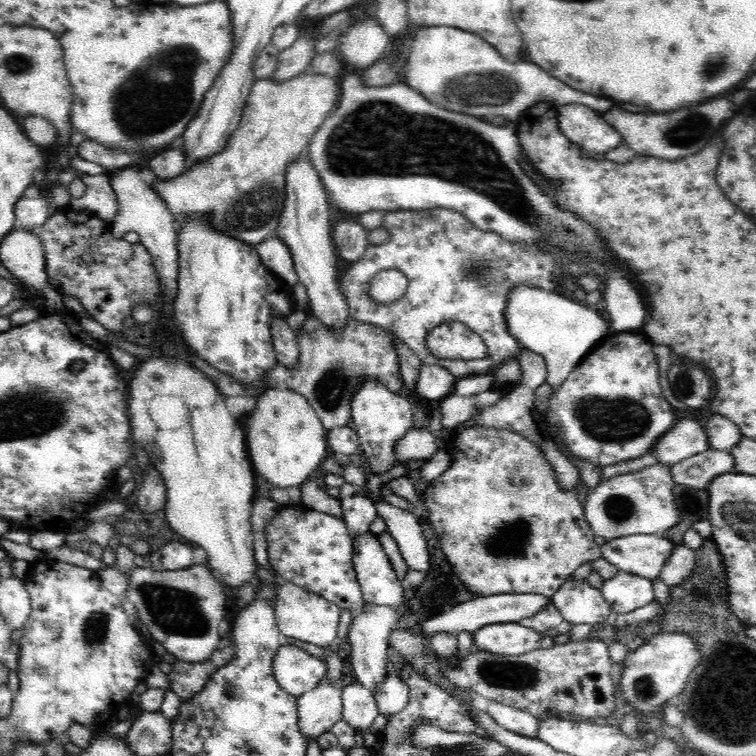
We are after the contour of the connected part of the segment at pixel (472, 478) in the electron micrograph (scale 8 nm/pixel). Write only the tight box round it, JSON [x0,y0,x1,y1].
[423,426,601,597]

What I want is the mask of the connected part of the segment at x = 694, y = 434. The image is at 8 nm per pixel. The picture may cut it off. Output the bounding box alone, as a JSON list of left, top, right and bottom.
[651,420,711,468]

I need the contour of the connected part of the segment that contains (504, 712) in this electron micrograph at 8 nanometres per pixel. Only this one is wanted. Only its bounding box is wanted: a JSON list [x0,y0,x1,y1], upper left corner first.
[487,701,539,738]

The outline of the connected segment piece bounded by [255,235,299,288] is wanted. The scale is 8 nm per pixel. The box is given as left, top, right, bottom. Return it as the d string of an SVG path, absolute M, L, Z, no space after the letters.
M278 235L268 237L255 247L265 267L271 273L274 273L276 278L290 288L294 284L298 284L299 277L297 276L290 249Z

